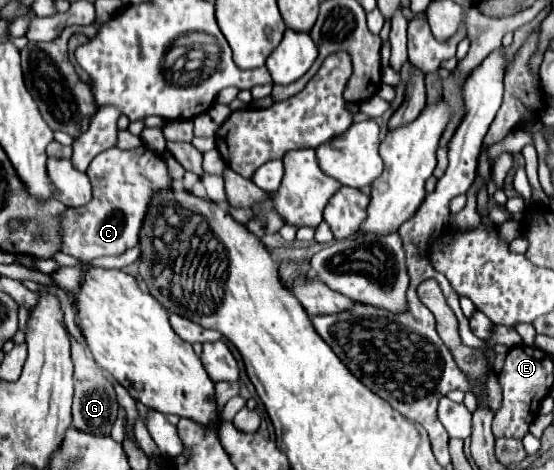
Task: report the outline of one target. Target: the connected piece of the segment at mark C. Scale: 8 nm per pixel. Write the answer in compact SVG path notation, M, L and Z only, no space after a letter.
M145 144L133 150L109 148L97 154L87 174L93 184L93 200L81 208L67 208L61 216L61 252L91 262L101 256L119 256L125 250L137 246L143 214L151 196L157 190L171 186L167 166L163 158L151 152Z

